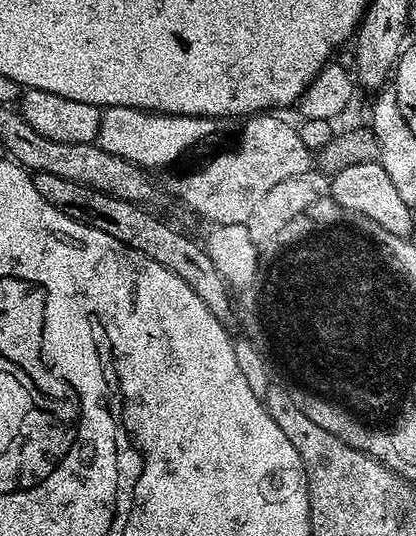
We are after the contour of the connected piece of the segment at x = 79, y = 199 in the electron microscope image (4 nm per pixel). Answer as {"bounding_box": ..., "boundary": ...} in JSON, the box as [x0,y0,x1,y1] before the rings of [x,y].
{"bounding_box":[34,170,231,323],"boundary":[[[44,170],[38,171],[34,179],[37,192],[41,192],[41,200],[53,204],[53,208],[57,208],[65,216],[97,228],[121,240],[125,245],[132,246],[137,252],[149,256],[149,260],[164,266],[166,270],[172,270],[174,274],[181,276],[181,280],[185,280],[185,284],[189,284],[189,288],[193,288],[193,292],[197,292],[197,296],[201,296],[209,312],[213,312],[213,316],[217,316],[219,322],[230,323],[231,298],[227,295],[228,279],[217,270],[199,242],[195,243],[193,239],[186,238],[173,227],[158,222],[142,205],[115,198],[105,191],[93,190],[73,180],[61,179],[60,176],[53,176]]]}

